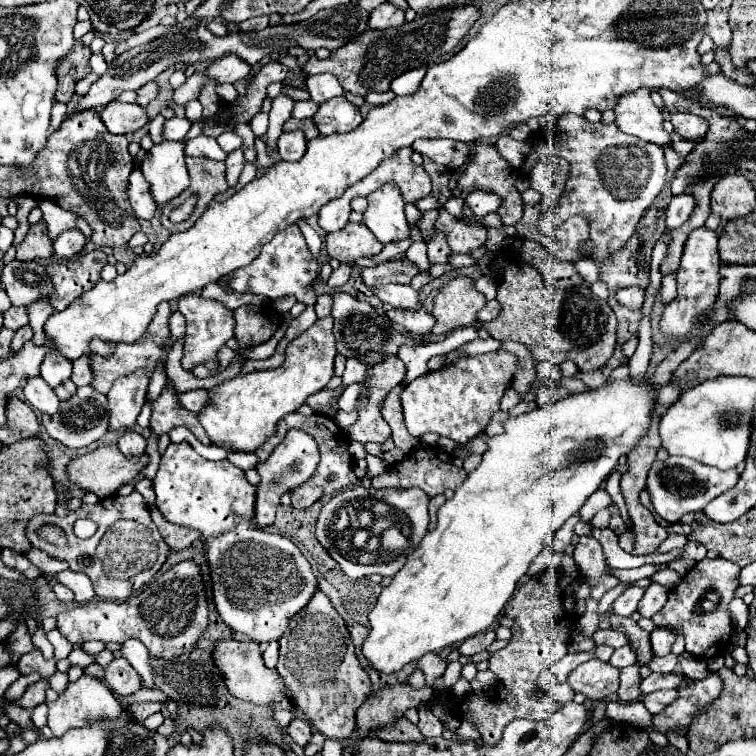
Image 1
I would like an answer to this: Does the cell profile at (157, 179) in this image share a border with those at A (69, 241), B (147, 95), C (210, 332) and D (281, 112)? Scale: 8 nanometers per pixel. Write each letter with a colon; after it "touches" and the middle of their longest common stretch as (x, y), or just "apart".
A: apart
B: apart
C: apart
D: apart

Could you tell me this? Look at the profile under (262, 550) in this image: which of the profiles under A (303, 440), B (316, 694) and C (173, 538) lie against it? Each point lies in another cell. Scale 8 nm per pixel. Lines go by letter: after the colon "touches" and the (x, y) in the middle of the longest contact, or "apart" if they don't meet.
A: touches (253, 512)
B: touches (296, 614)
C: touches (178, 523)

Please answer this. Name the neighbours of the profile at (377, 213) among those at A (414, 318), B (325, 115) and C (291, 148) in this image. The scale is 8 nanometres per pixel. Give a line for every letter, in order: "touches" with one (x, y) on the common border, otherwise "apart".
A: apart
B: apart
C: apart

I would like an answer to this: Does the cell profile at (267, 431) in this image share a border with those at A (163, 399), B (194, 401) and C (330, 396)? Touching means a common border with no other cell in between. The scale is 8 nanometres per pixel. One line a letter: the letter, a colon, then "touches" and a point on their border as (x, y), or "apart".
A: touches (203, 428)
B: touches (206, 402)
C: touches (314, 393)

